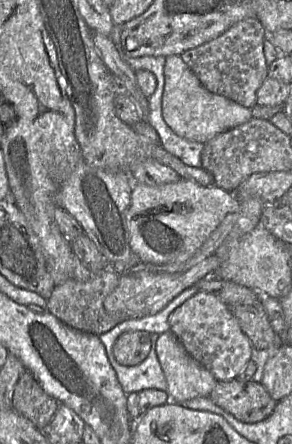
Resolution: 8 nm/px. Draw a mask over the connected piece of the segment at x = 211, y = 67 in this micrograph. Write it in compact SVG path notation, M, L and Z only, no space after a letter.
M246 18L217 38L186 50L180 56L208 91L252 108L256 105L256 92L268 76L268 65L263 52L266 34L266 29L257 18Z

